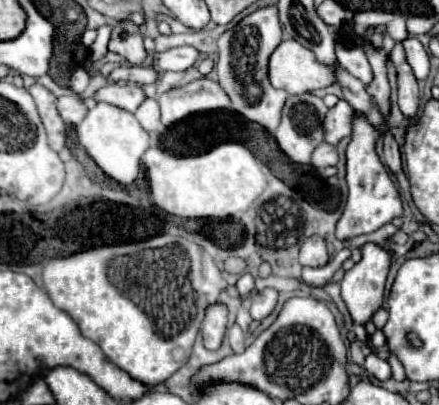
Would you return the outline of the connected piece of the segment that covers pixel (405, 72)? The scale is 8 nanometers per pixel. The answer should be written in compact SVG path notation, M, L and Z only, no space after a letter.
M398 42L392 50L390 60L396 66L398 72L398 106L404 118L414 118L418 112L418 82L410 70L410 66L404 62L404 50L402 44Z

